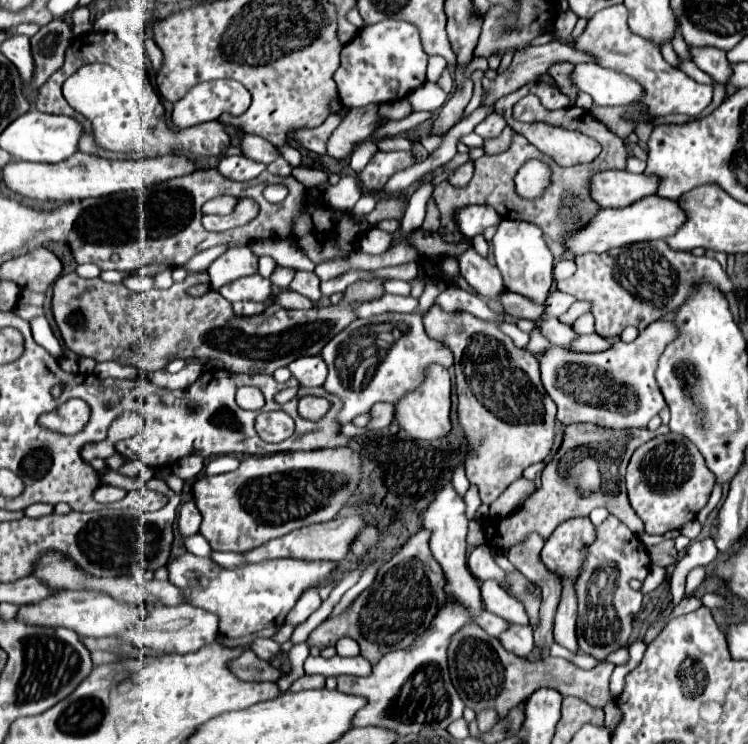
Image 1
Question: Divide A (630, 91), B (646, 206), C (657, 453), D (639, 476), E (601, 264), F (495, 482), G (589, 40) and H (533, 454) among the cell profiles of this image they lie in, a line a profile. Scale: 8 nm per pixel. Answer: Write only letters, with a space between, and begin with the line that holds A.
A
B
C D
E
F H
G

